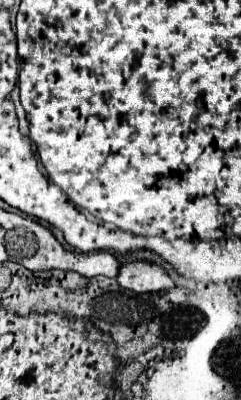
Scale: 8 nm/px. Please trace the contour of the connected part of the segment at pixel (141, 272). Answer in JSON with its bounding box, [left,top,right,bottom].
[118,261,174,293]

